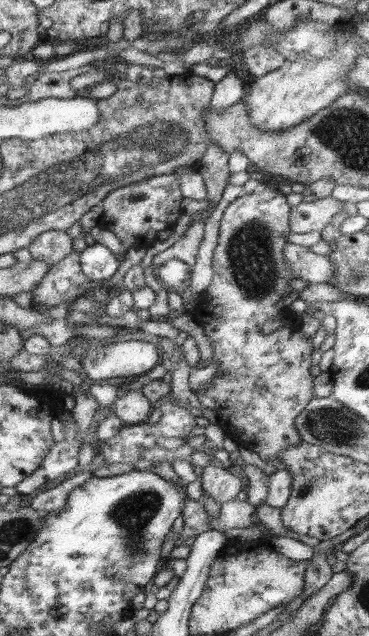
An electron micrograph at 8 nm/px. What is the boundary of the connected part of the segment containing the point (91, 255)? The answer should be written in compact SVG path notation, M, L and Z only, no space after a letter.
M100 243L86 247L80 257L81 270L94 283L106 283L118 271L120 263L119 257Z

